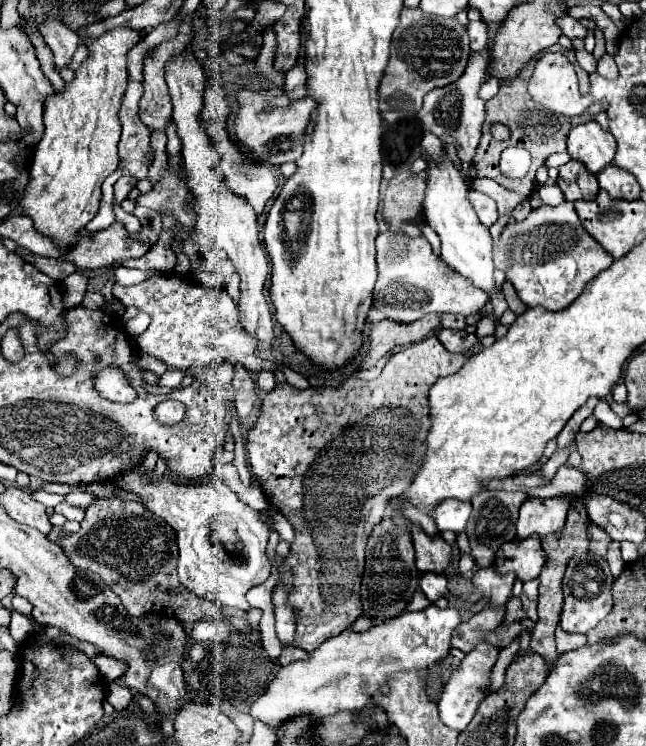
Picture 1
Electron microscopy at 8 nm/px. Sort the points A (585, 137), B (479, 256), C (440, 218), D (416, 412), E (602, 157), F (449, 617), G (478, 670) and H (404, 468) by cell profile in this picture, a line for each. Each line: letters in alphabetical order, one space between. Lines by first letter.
A E
B C
D H
F
G

